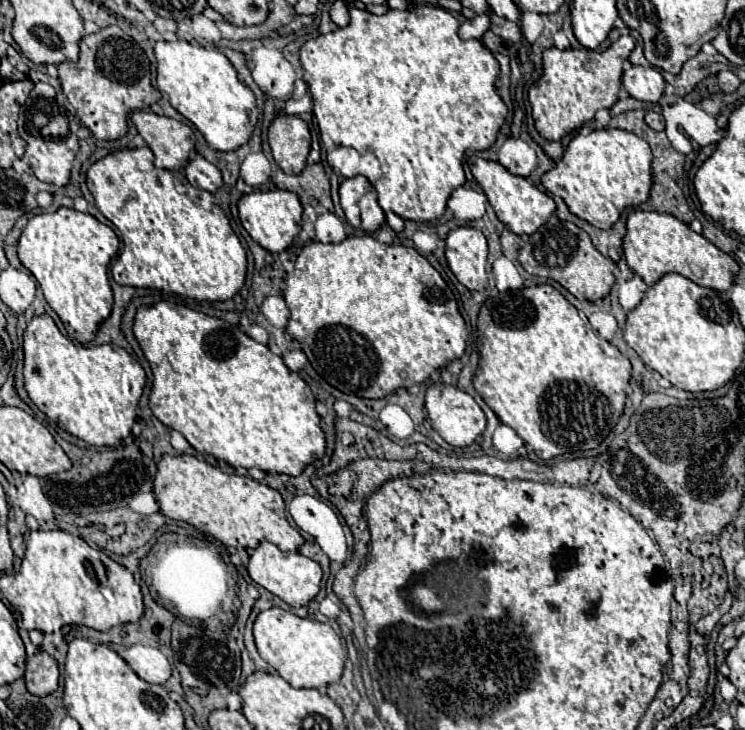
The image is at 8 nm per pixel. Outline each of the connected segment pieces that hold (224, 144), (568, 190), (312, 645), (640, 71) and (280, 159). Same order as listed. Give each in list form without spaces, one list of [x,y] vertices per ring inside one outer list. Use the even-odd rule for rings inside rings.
[[[160,40],[154,46],[154,54],[158,62],[156,88],[168,92],[172,108],[200,130],[212,150],[230,152],[250,140],[259,116],[255,96],[222,52],[200,44],[192,46],[184,40]]]
[[[594,130],[590,134],[576,134],[568,148],[564,150],[564,156],[554,164],[552,170],[548,170],[542,176],[542,184],[548,192],[554,196],[560,196],[572,214],[578,218],[590,222],[596,228],[608,230],[620,216],[620,212],[628,206],[638,206],[648,200],[652,176],[650,176],[650,162],[652,152],[646,140],[638,138],[636,134],[630,134],[626,130]]]
[[[270,608],[258,614],[254,638],[260,656],[294,688],[320,688],[338,682],[346,662],[346,646],[330,624],[300,618],[282,608]]]
[[[624,62],[622,86],[636,100],[658,102],[666,82],[656,68],[644,68],[644,66],[634,66],[630,62]]]
[[[278,114],[268,128],[268,142],[276,164],[286,174],[298,174],[310,152],[308,124],[298,116]]]

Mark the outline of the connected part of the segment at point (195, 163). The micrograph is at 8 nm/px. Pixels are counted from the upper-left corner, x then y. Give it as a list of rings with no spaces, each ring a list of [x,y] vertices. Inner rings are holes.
[[[194,156],[186,168],[186,178],[188,182],[194,186],[194,188],[200,188],[200,190],[206,190],[206,192],[216,192],[220,186],[222,186],[222,174],[220,170],[210,164],[206,158],[202,156]]]

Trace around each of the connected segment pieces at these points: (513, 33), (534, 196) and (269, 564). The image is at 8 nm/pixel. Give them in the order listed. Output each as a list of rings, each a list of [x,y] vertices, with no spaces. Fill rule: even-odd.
[[[488,10],[488,16],[490,16],[490,30],[494,34],[498,34],[500,38],[510,40],[510,42],[520,42],[522,34],[520,34],[520,26],[516,22],[510,22],[506,18],[498,18],[492,10]]]
[[[470,156],[468,168],[472,170],[476,182],[482,186],[484,194],[490,198],[490,204],[498,220],[504,222],[508,230],[512,230],[514,234],[534,234],[534,230],[538,230],[548,220],[548,216],[556,210],[554,200],[546,192],[536,188],[528,178],[508,172],[500,162],[486,160],[480,156]]]
[[[266,540],[250,556],[248,574],[258,586],[262,586],[268,592],[272,592],[274,596],[282,598],[292,608],[306,606],[310,600],[314,600],[316,594],[320,592],[320,580],[322,580],[322,568],[318,562],[302,556],[300,552],[282,552],[282,550],[278,550],[278,546],[274,546]]]

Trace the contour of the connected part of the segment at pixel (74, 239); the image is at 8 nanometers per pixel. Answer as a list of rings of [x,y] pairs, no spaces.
[[[74,208],[36,214],[22,230],[18,258],[38,280],[46,302],[60,316],[72,340],[92,342],[100,324],[110,316],[112,290],[108,284],[108,264],[118,252],[118,244],[120,240],[110,226]]]

